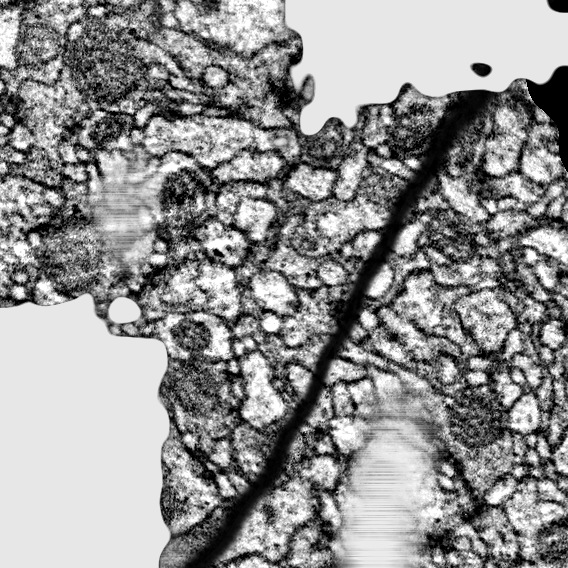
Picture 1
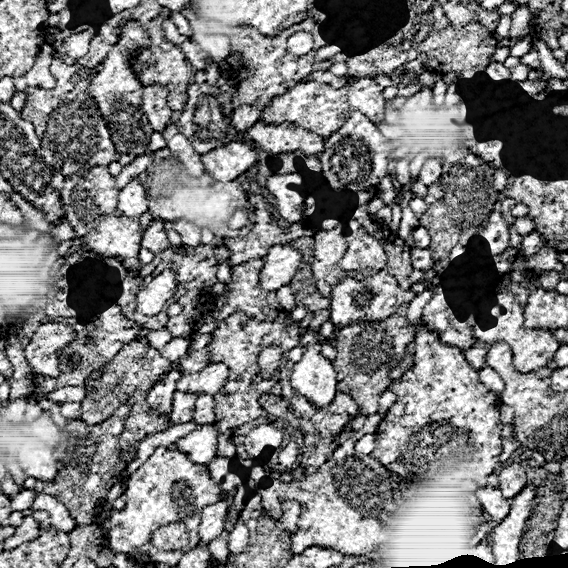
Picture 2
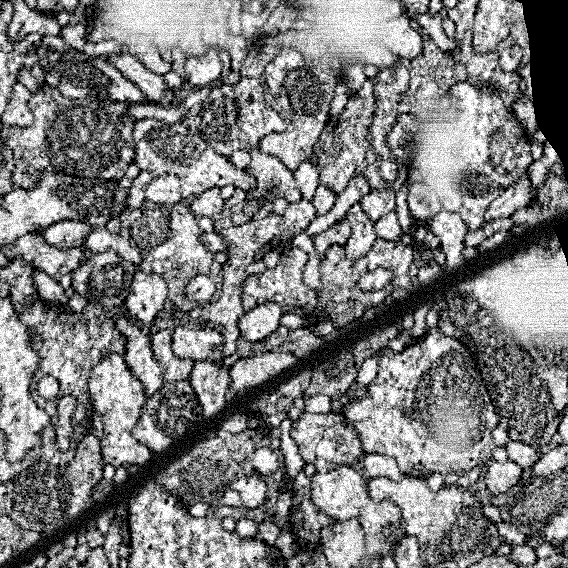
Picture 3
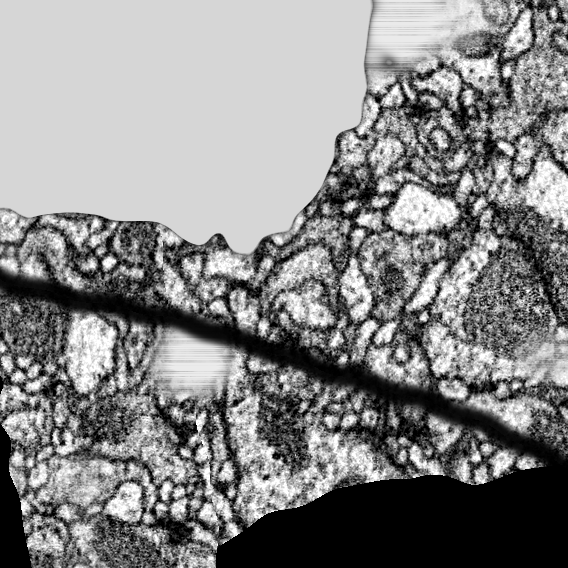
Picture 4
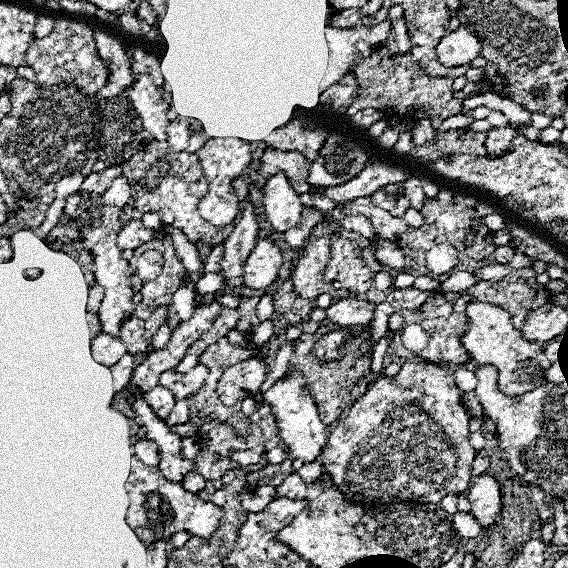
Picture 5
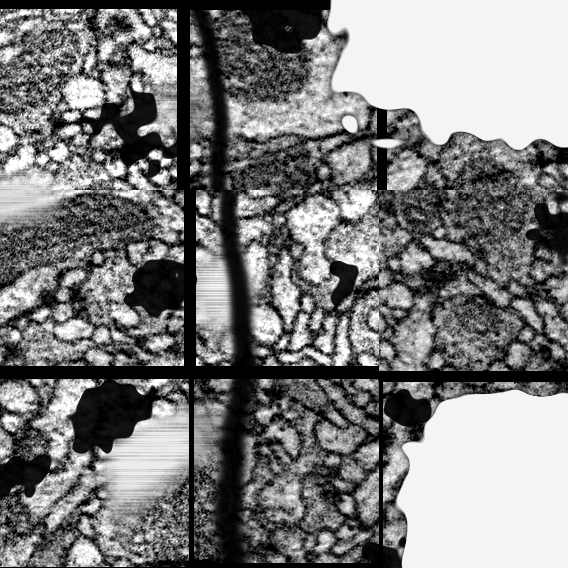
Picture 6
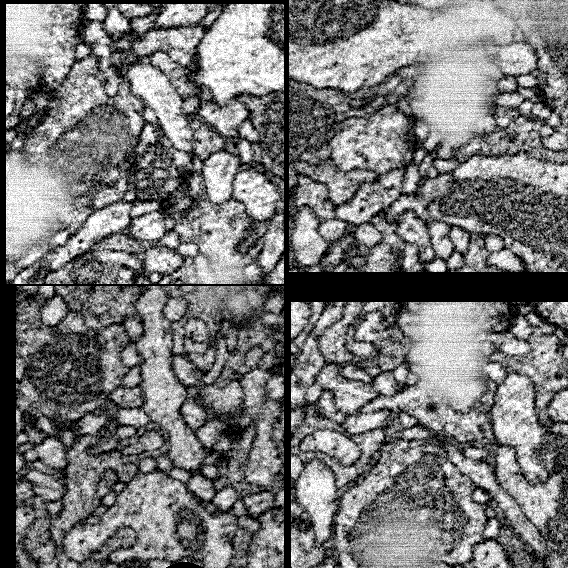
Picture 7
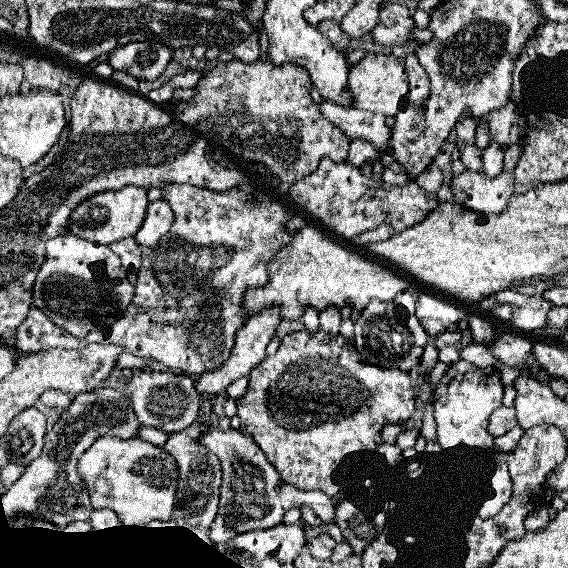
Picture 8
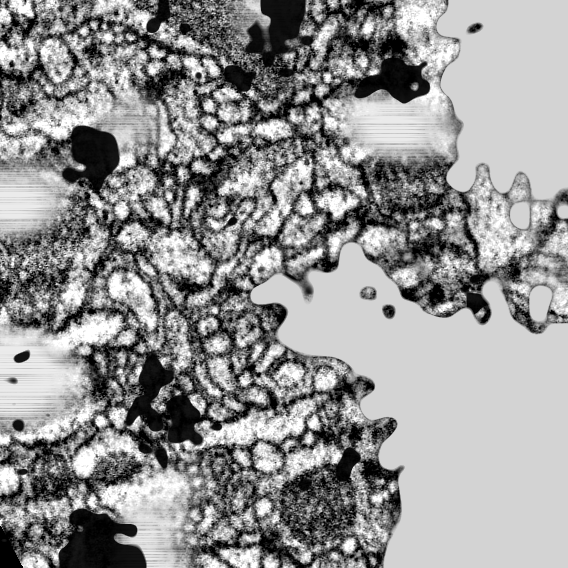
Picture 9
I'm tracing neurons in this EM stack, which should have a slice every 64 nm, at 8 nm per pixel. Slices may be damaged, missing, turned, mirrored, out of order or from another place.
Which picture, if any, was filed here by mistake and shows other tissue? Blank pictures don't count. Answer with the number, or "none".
8

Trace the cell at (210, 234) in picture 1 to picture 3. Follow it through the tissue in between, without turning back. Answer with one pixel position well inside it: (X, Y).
(209, 381)

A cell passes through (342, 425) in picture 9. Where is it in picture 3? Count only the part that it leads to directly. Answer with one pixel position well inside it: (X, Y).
(234, 116)

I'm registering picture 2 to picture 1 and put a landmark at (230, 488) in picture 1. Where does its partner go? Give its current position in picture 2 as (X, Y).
(363, 443)

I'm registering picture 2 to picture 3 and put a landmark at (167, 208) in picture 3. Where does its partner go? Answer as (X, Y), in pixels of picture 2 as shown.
(151, 200)

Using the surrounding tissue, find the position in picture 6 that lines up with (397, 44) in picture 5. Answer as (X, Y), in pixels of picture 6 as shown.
(144, 78)

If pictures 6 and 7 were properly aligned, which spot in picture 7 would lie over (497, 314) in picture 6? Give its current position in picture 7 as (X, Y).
(67, 269)

